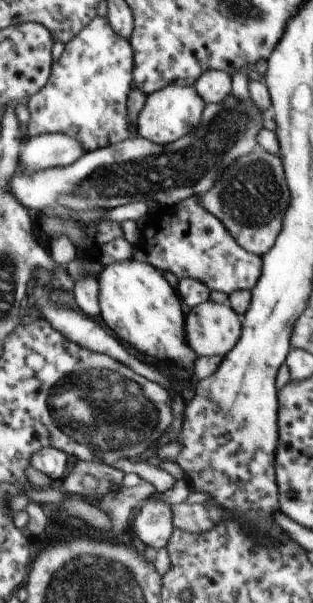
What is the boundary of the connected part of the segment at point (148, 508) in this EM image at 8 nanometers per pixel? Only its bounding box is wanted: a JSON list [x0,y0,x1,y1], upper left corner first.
[131,499,175,551]

